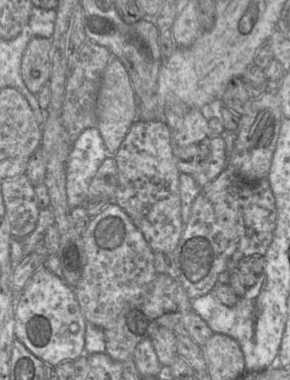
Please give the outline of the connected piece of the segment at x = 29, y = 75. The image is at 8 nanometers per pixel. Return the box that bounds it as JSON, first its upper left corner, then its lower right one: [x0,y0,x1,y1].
[21,37,51,94]

